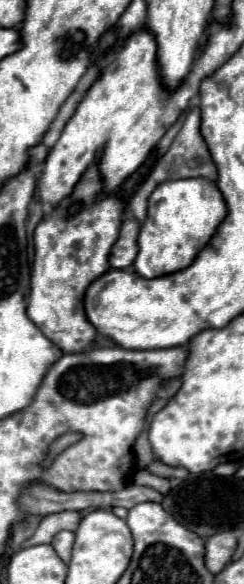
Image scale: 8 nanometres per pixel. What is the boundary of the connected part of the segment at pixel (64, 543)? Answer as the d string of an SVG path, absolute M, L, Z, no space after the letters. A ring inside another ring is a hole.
M59 531L55 537L53 537L53 547L55 551L59 553L59 557L69 563L71 559L71 547L73 547L73 539L75 539L75 533L73 531Z

